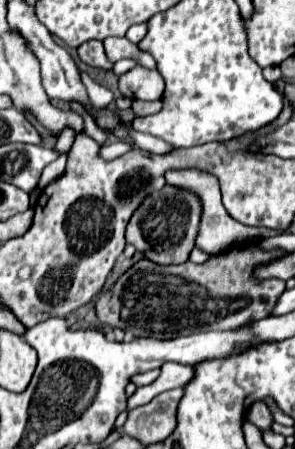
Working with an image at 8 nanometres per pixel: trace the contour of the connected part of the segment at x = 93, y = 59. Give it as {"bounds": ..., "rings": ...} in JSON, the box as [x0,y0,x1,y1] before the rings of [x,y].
{"bounds":[78,40,112,70],"rings":[[[88,40],[82,46],[78,46],[78,56],[88,66],[104,68],[104,70],[110,70],[112,68],[112,64],[106,62],[106,58],[104,58],[104,44],[100,40]]]}

